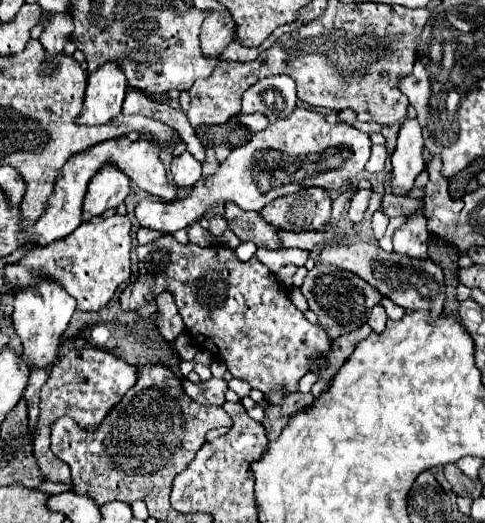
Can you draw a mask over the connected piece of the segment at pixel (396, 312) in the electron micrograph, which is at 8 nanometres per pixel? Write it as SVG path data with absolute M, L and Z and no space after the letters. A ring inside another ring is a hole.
M383 298L383 300L381 300L381 304L383 304L383 308L385 308L385 312L387 312L387 316L389 316L389 318L393 318L393 320L401 320L401 318L405 316L405 310L403 310L401 306L397 306L393 300Z

